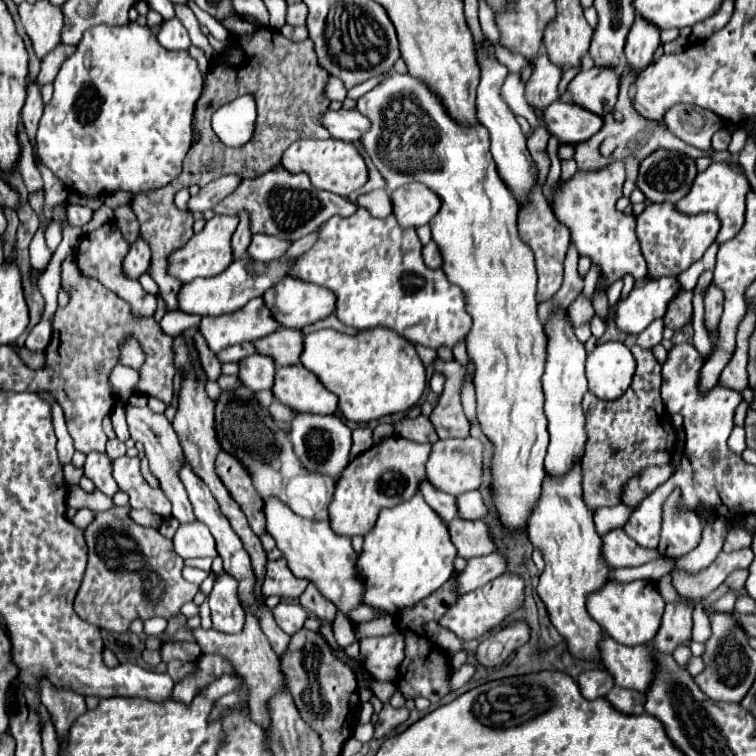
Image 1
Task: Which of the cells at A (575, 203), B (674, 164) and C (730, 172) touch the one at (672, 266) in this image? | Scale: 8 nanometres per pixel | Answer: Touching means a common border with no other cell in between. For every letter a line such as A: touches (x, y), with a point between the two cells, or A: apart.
A: touches (640, 248)
B: touches (664, 201)
C: touches (700, 213)

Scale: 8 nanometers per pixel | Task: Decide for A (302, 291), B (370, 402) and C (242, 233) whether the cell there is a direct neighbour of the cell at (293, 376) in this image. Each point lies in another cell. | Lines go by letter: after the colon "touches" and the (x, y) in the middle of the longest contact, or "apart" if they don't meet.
A: apart
B: touches (323, 384)
C: apart

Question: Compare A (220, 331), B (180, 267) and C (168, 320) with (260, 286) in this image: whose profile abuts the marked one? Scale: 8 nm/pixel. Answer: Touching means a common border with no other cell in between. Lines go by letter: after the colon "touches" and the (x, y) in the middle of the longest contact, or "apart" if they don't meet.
A: touches (234, 310)
B: touches (210, 276)
C: touches (190, 313)

